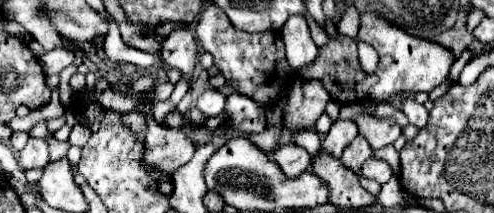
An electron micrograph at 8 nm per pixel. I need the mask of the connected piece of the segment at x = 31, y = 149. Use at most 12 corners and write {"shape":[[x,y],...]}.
{"shape":[[38,138],[18,154],[18,164],[44,168],[48,164],[48,144]]}

